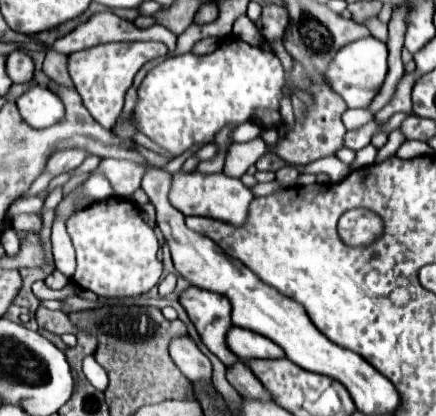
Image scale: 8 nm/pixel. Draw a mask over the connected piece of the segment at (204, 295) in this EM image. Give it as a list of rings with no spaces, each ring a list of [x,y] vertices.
[[[188,286],[184,292],[180,292],[178,302],[186,310],[202,342],[212,354],[216,354],[226,366],[240,360],[226,348],[226,332],[232,326],[230,322],[232,306],[228,298],[216,292],[206,292],[198,286]]]

